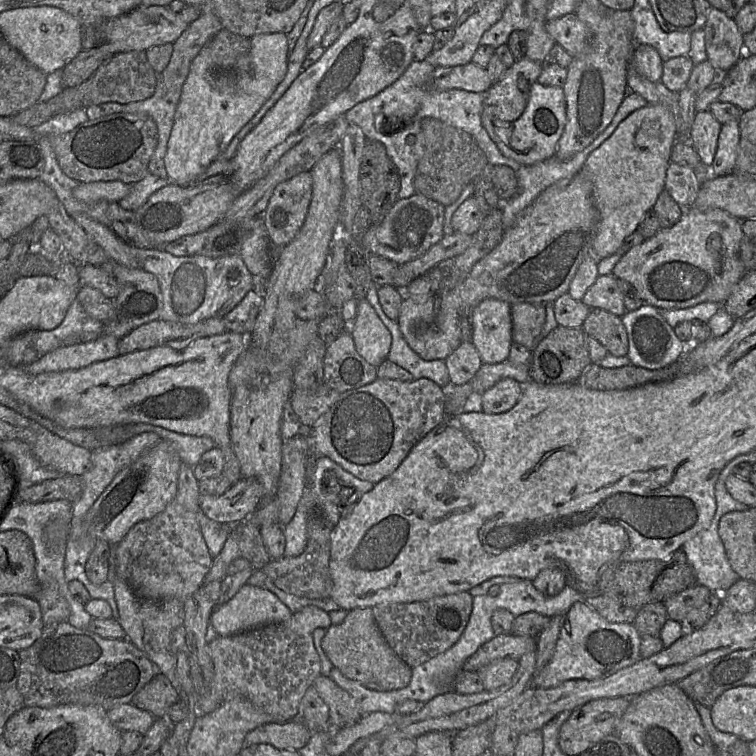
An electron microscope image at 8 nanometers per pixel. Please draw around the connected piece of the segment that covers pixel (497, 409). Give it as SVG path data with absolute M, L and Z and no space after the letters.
M504 378L482 394L482 412L500 414L510 410L522 394L522 385L514 379Z

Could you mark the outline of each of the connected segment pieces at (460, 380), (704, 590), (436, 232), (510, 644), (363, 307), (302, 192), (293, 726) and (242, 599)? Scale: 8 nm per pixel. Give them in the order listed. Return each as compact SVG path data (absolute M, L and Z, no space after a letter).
M462 341L444 362L450 382L456 385L468 383L482 365L480 355L471 341Z
M695 584L670 596L663 603L670 619L684 623L686 615L692 609L703 605L711 594L709 588Z
M421 194L398 198L385 218L360 237L356 237L356 241L362 243L370 254L385 257L402 265L422 256L441 240L444 236L444 210L444 205Z
M496 635L483 644L462 665L461 670L477 672L480 668L502 658L519 660L525 653L536 651L536 637L525 635Z
M366 298L358 301L355 321L349 332L358 354L369 364L377 367L387 359L391 347L390 332Z
M310 171L277 185L264 212L264 225L272 246L283 248L297 236L312 199L312 187Z
M301 720L269 722L250 731L245 737L245 744L270 744L279 750L299 751L308 743L312 733Z
M244 584L233 598L216 606L210 617L210 625L219 635L229 636L288 620L291 615L288 607L271 591Z

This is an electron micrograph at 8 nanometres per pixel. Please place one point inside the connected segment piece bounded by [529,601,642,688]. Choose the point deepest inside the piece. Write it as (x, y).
(589, 647)

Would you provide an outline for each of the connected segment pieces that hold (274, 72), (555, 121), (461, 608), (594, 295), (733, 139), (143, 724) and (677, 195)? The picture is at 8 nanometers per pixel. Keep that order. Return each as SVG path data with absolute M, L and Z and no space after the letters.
M257 34L250 37L249 41L248 53L229 70L215 66L211 41L193 59L176 107L164 157L167 177L171 183L188 186L197 181L284 79L288 65L286 34Z
M538 81L530 87L529 98L522 115L515 121L505 122L497 118L491 108L484 104L481 114L481 122L491 140L496 144L500 152L507 158L514 160L521 166L533 165L555 156L558 141L566 123L566 102L561 87L543 86Z
M467 591L411 603L381 604L372 609L389 646L414 668L445 652L459 640L469 621L472 605L473 597Z
M612 273L598 275L581 301L590 309L604 309L619 317L626 312L623 294L618 287L617 278Z
M733 120L721 125L716 153L709 167L713 177L723 176L733 171L739 139L739 121Z
M126 703L107 710L111 723L121 731L137 731L144 735L154 724L156 717L150 712Z
M670 162L665 176L664 191L682 208L692 207L700 182L694 169Z

